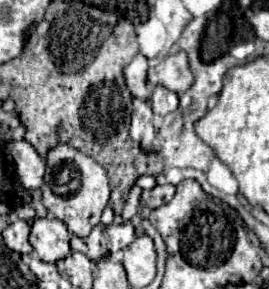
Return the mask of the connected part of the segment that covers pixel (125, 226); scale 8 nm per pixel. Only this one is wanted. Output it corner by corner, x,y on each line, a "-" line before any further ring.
124,221
120,225
110,225
106,229
108,237
110,237
110,253
116,253
116,251
122,251
126,249
134,239
134,225
130,221

